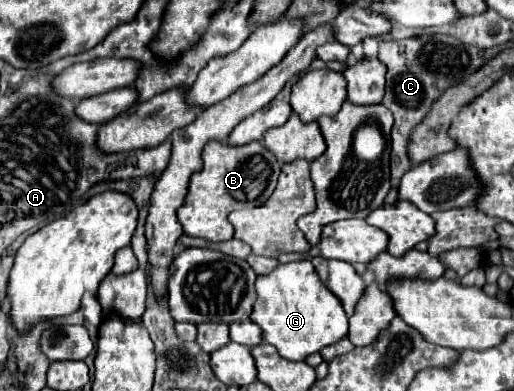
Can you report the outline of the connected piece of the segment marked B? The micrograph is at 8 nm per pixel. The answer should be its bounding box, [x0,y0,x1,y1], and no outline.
[178,142,278,242]

